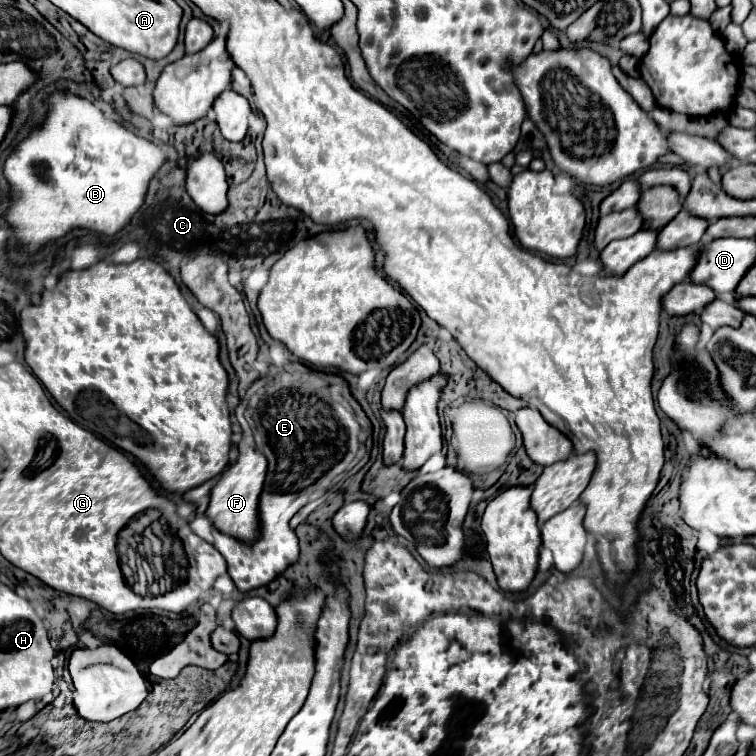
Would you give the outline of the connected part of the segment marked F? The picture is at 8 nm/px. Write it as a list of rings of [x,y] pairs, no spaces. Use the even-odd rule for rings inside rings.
[[[238,404],[234,408],[234,416],[242,428],[242,440],[238,442],[238,460],[226,472],[222,472],[220,480],[212,488],[206,518],[210,518],[212,524],[220,532],[230,534],[238,540],[242,538],[242,542],[250,542],[258,534],[258,496],[260,496],[260,490],[264,484],[268,462],[264,458],[264,454],[260,454],[260,450],[254,444],[252,430],[250,430],[248,422],[244,420],[244,406],[242,404]]]

